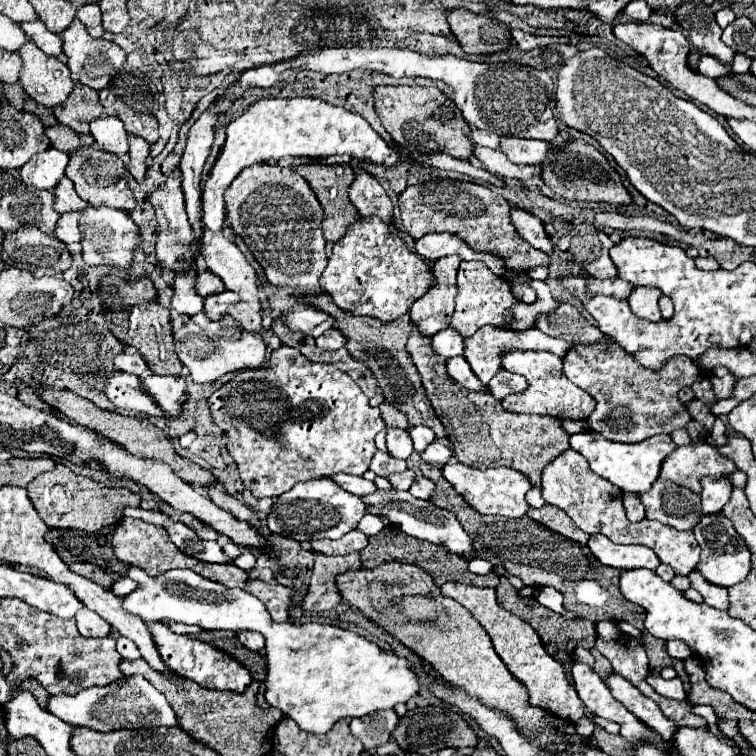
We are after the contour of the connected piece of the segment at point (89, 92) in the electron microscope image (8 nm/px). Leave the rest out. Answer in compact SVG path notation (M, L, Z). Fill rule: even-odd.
M75 85L69 99L61 105L57 105L57 121L71 127L75 133L87 135L89 123L93 119L99 119L103 113L103 107L99 103L99 93L85 85Z

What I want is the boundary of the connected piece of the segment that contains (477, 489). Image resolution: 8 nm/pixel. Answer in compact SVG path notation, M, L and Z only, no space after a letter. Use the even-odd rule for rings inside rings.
M449 461L443 465L443 477L455 487L459 495L479 513L483 515L503 515L511 519L519 519L529 511L529 503L525 499L525 493L531 489L531 483L527 481L525 473L519 473L511 467L497 467L497 469L485 469L479 471L475 467L463 465L459 461Z

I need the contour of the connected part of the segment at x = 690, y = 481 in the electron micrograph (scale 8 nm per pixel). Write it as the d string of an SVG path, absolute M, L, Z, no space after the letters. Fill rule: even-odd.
M689 443L677 447L661 465L661 479L669 479L677 485L701 493L701 479L725 479L735 473L735 463L717 453L709 443Z

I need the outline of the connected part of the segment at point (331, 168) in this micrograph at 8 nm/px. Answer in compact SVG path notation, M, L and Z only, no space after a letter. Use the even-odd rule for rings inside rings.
M309 163L309 165L299 165L295 167L295 171L307 179L307 183L311 185L311 189L315 191L321 207L325 209L325 215L323 215L323 231L325 231L325 239L327 241L333 241L337 243L347 227L355 221L361 219L361 215L357 213L357 209L351 205L349 201L349 187L351 183L355 181L355 171L349 167L349 165L323 165L323 163Z

